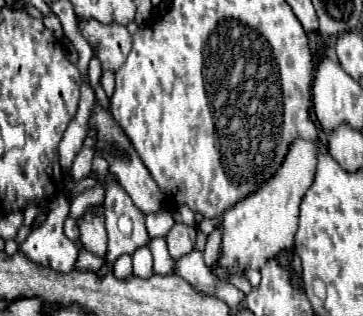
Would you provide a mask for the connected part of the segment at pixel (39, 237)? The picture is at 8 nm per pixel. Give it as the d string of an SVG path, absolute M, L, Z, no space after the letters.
M64 194L54 196L48 202L46 222L34 228L20 246L20 252L28 254L32 262L40 262L40 266L52 266L52 270L60 270L62 274L74 270L78 256L78 246L62 232L62 224L68 216L68 206L70 202Z

